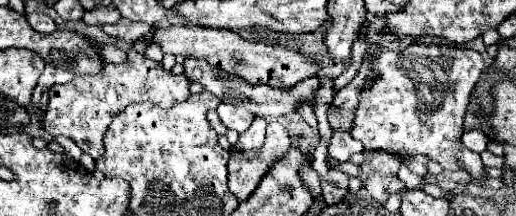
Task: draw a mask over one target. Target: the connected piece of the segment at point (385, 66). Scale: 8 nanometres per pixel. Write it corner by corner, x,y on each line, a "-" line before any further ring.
412,44
402,52
388,50
376,54
372,68
378,76
364,84
350,132
366,150
384,150
404,158
424,154
444,170
462,168
476,180
488,178
480,154
468,150
460,140
470,92
484,68
480,52
454,46

